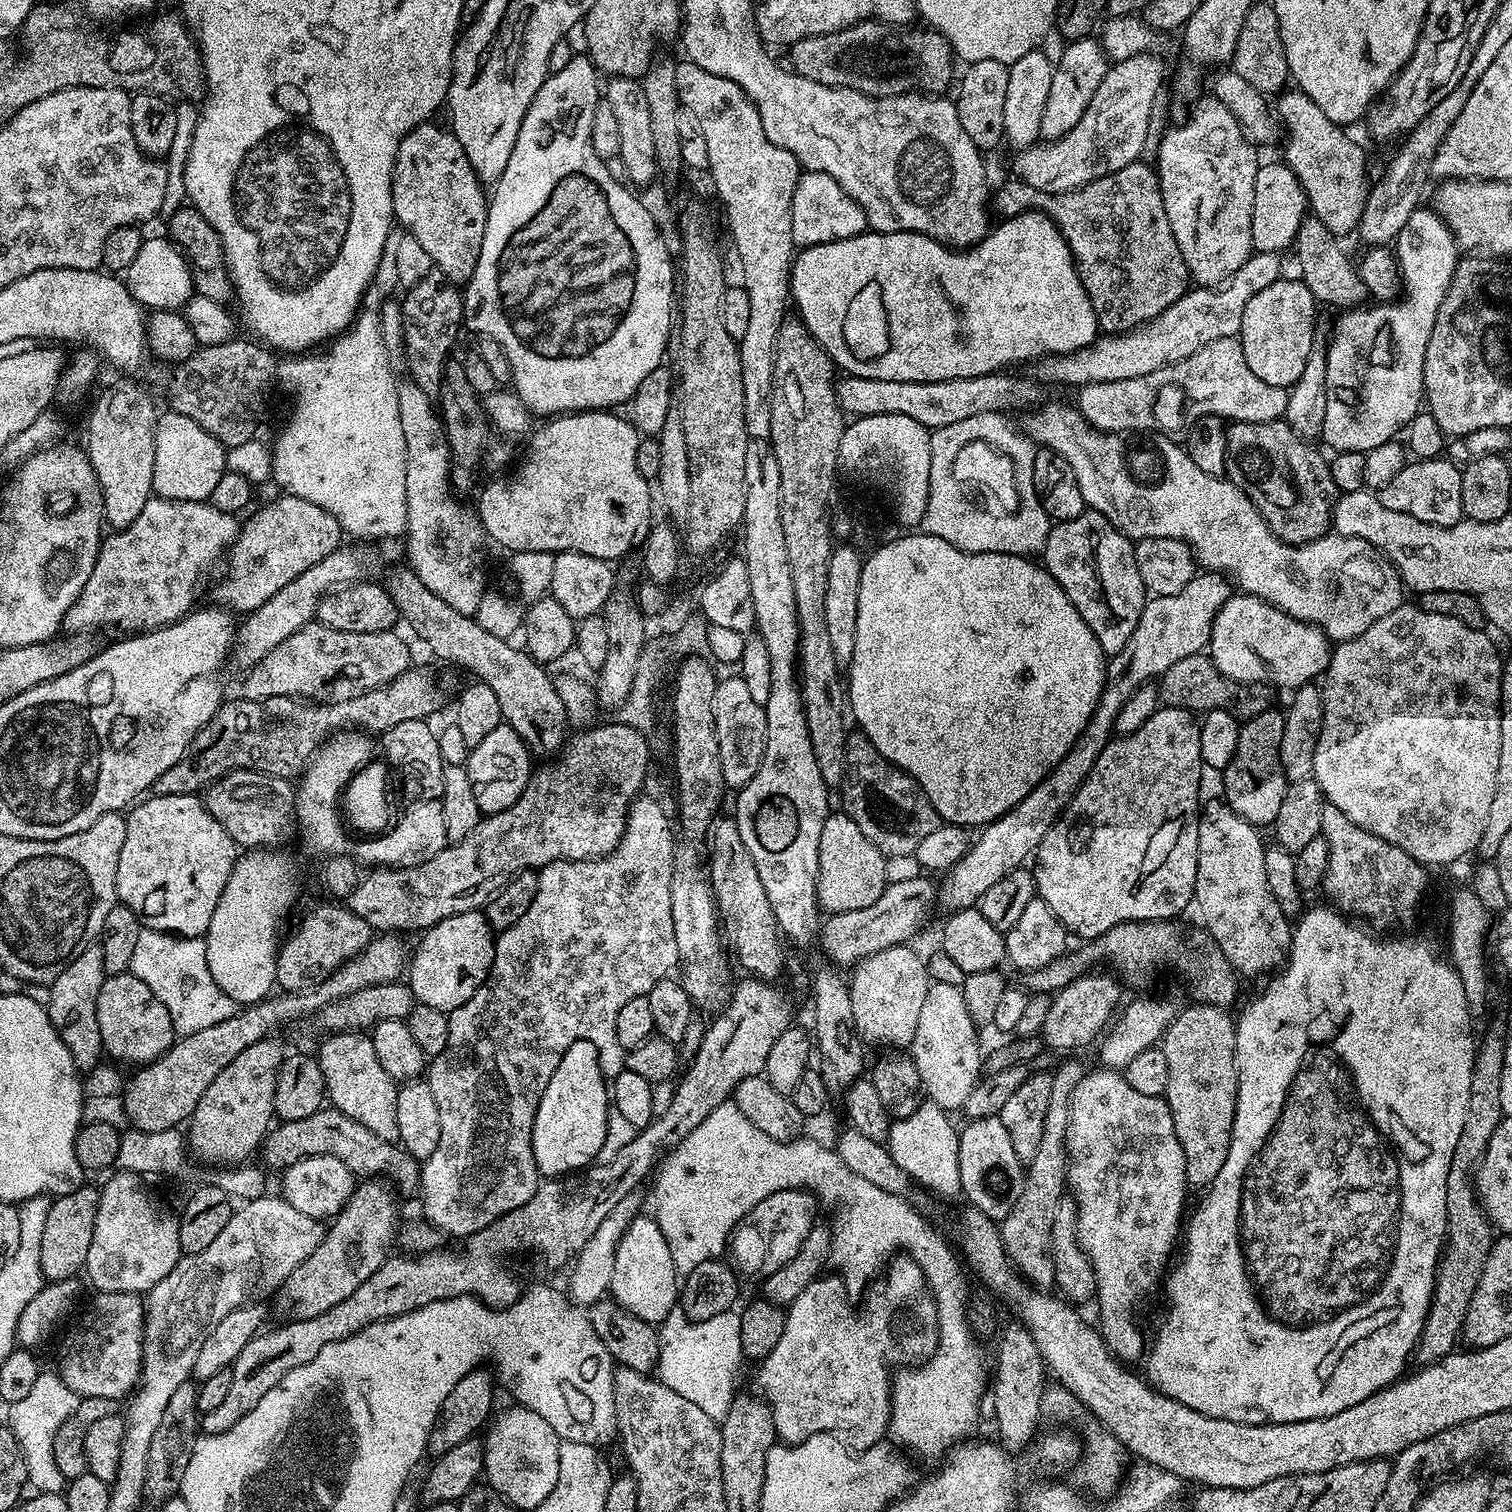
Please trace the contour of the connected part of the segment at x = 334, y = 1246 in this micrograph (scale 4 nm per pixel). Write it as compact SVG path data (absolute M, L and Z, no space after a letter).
M364 1178L357 1183L346 1206L327 1225L318 1250L314 1250L314 1254L301 1262L275 1289L276 1312L284 1316L280 1318L305 1320L326 1314L330 1306L338 1306L338 1302L350 1298L350 1294L384 1264L398 1236L396 1199L397 1193L383 1179Z

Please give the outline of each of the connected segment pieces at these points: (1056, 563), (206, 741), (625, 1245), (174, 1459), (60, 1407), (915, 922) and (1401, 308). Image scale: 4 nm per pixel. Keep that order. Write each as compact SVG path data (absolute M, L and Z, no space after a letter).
M1085 510L1078 518L1053 523L1042 549L1043 567L1066 590L1066 598L1074 602L1074 610L1082 614L1082 622L1098 638L1098 646L1114 657L1130 642L1138 618L1146 603L1142 574L1138 574L1136 545L1114 527L1102 514Z
M409 667L407 672L403 672L398 678L391 680L389 684L383 688L370 688L361 691L359 694L353 695L351 698L344 698L341 704L328 704L332 702L305 702L294 696L279 696L278 698L266 698L265 700L245 700L237 698L237 700L225 699L221 703L219 710L214 714L214 718L210 718L210 722L206 722L206 726L202 730L198 730L198 734L190 742L190 746L186 750L186 754L182 754L182 758L178 758L178 762L174 762L174 766L170 766L170 770L166 770L166 774L162 774L152 783L150 792L153 796L165 796L166 794L182 794L183 796L191 796L199 793L201 790L213 784L218 778L222 778L228 772L233 772L239 768L246 770L254 770L255 772L265 772L266 774L274 774L285 778L296 778L303 773L308 767L313 756L320 751L320 745L325 743L333 734L347 729L349 726L355 726L357 729L363 730L368 734L383 734L386 730L390 730L390 726L398 726L398 722L410 722L411 720L428 720L439 710L444 704L444 692L440 689L440 684L427 672L424 668Z
M651 1215L636 1216L626 1234L622 1234L622 1242L618 1242L618 1250L614 1254L610 1296L631 1316L642 1318L653 1326L663 1322L677 1307L678 1273L674 1258L670 1258L670 1246L666 1246L666 1238L662 1238L662 1230Z
M189 1382L178 1386L169 1398L166 1411L158 1421L158 1430L154 1430L154 1438L150 1438L150 1454L146 1454L146 1478L144 1479L143 1499L153 1506L159 1506L171 1500L180 1491L182 1478L186 1478L186 1466L190 1462L190 1454L198 1439L198 1429L202 1413L198 1410L197 1385Z
M41 1374L38 1382L30 1389L30 1394L22 1398L22 1402L14 1402L10 1405L12 1412L8 1416L7 1423L12 1429L14 1438L18 1438L18 1446L24 1455L24 1461L28 1467L28 1484L36 1492L63 1493L66 1481L63 1474L54 1466L54 1434L58 1434L58 1426L70 1418L70 1414L76 1409L77 1395L58 1374Z
M921 874L906 882L885 884L882 894L871 906L862 906L862 910L833 912L821 923L818 933L818 945L829 956L831 963L855 965L867 956L878 954L895 944L908 944L911 936L928 920L928 915L938 904L938 888L931 884L927 875Z
M1421 206L1415 208L1413 212L1410 214L1410 218L1406 222L1406 226L1402 226L1402 230L1398 235L1396 235L1396 239L1394 241L1394 253L1396 263L1399 265L1399 276L1400 282L1402 285L1402 295L1399 298L1392 300L1391 302L1376 302L1372 305L1373 308L1368 308L1369 306L1355 306L1353 308L1341 311L1339 313L1340 317L1336 320L1336 325L1333 328L1330 328L1330 339L1328 341L1328 357L1326 358L1326 390L1328 391L1329 398L1326 402L1326 422L1322 422L1322 440L1325 440L1326 443L1332 447L1332 450L1336 452L1369 452L1371 448L1377 448L1378 446L1382 446L1383 444L1389 443L1393 439L1392 436L1395 434L1396 431L1407 429L1408 424L1412 421L1413 418L1416 417L1417 412L1421 411L1422 408L1422 401L1424 400L1424 359L1426 358L1426 346L1430 342L1430 334L1434 330L1434 318L1438 318L1438 306L1442 306L1442 298L1446 294L1446 290L1450 286L1450 282L1454 278L1454 270L1456 269L1456 262L1458 259L1458 247L1453 238L1450 229L1447 228L1447 222L1439 216L1439 214L1433 210L1431 207L1428 206Z

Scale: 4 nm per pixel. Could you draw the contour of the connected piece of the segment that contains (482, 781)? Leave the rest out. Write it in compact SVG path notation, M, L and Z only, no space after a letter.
M501 722L482 738L478 746L469 751L468 756L465 768L470 774L470 784L480 812L492 815L509 809L521 797L532 773L532 754L521 736L510 725Z

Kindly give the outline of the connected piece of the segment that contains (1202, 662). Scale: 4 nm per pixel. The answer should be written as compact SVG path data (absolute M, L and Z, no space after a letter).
M1207 654L1182 658L1182 662L1174 662L1174 666L1170 666L1170 670L1166 670L1163 676L1159 677L1158 687L1160 703L1163 707L1187 708L1193 714L1206 714L1210 710L1226 710L1226 714L1230 714L1238 722L1243 722L1262 714L1270 707L1270 700L1268 700L1269 685L1247 684L1246 682L1238 682L1234 678L1226 678L1226 674L1217 670L1212 657Z

